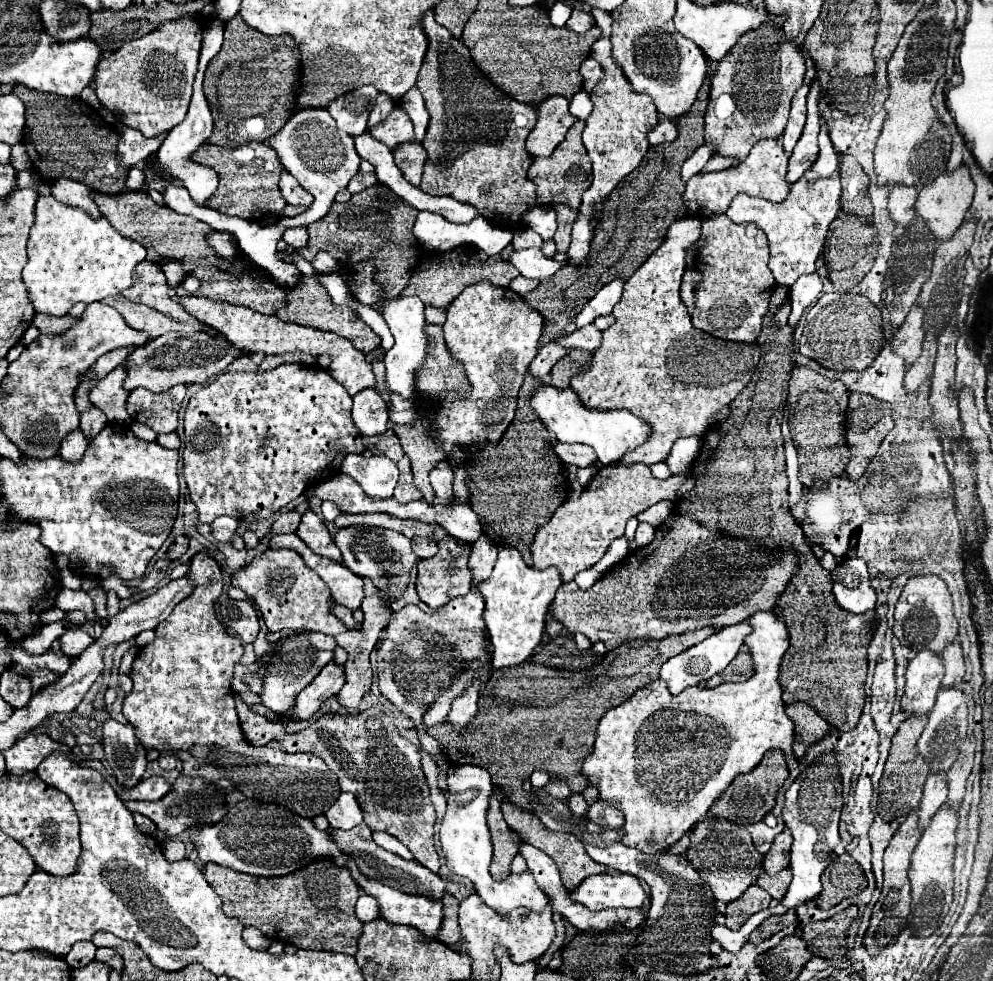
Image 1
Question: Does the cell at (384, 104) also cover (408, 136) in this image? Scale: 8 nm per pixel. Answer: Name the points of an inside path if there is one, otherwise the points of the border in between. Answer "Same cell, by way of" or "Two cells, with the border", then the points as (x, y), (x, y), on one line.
Two cells, with the border (370, 133), (372, 128), (375, 128), (377, 124), (381, 124), (381, 122), (387, 119), (397, 104)

